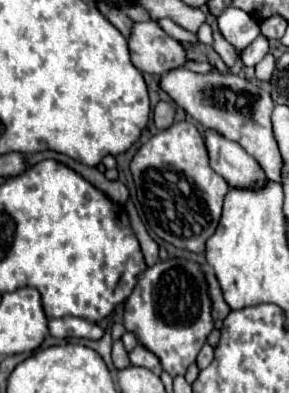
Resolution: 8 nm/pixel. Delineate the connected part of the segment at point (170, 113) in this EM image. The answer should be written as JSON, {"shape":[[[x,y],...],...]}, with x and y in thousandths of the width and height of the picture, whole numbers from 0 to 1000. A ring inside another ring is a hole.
{"shape":[[[550,257],[543,272],[536,272],[536,293],[529,293],[529,303],[536,303],[536,323],[543,323],[550,333],[585,328],[585,318],[606,313],[606,277],[599,277],[585,262]]]}

